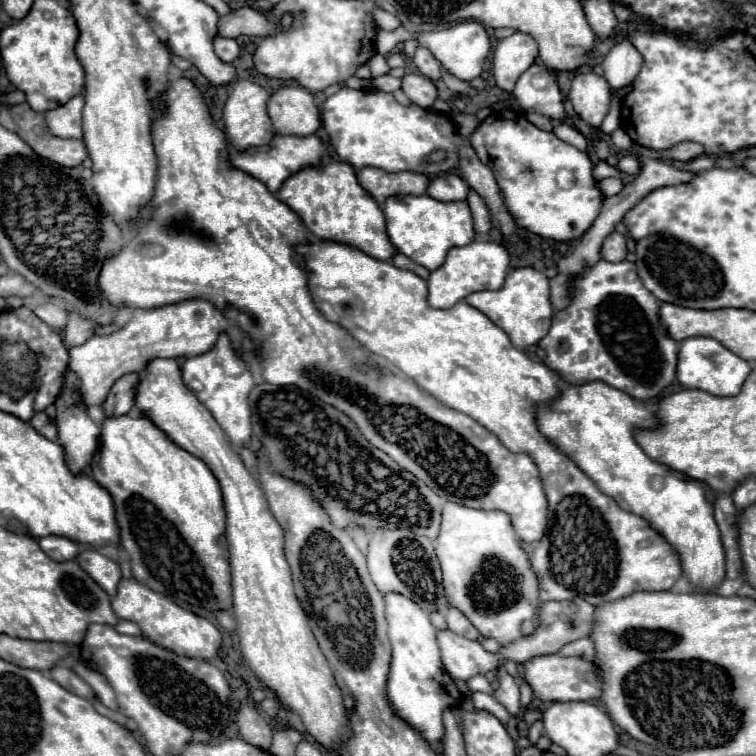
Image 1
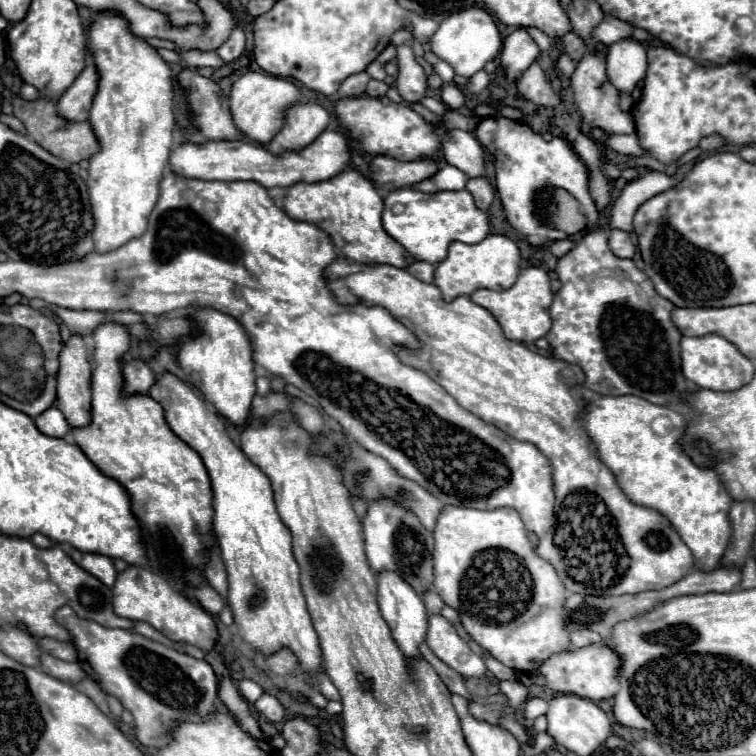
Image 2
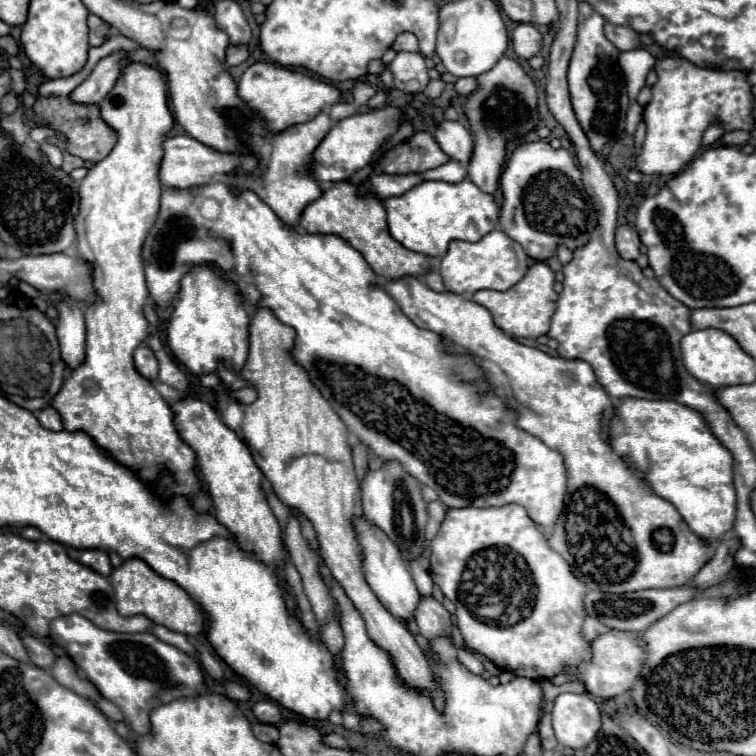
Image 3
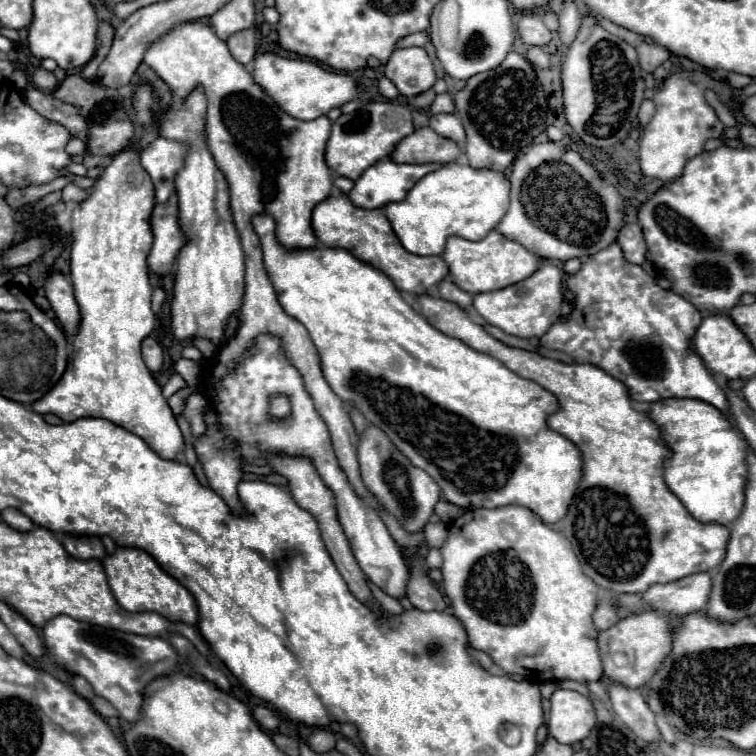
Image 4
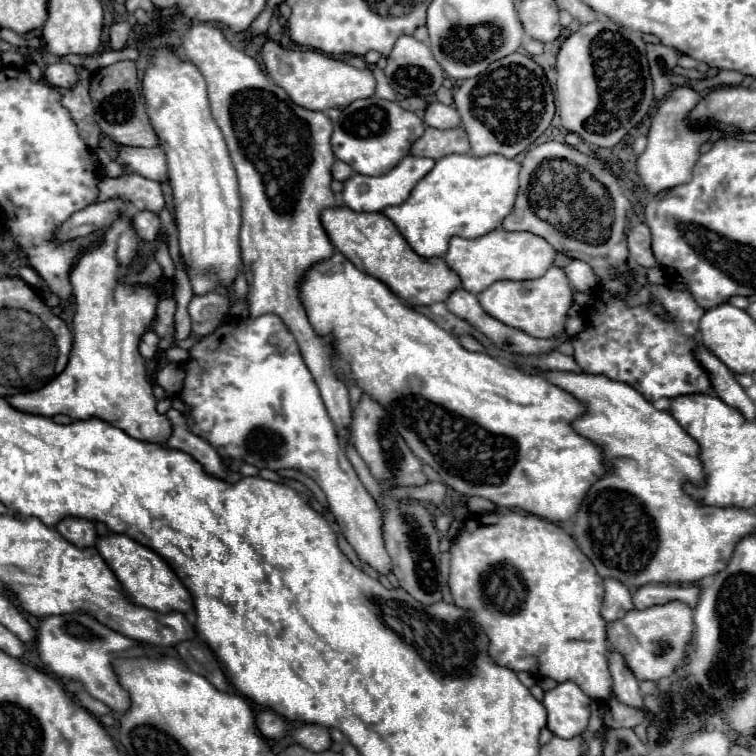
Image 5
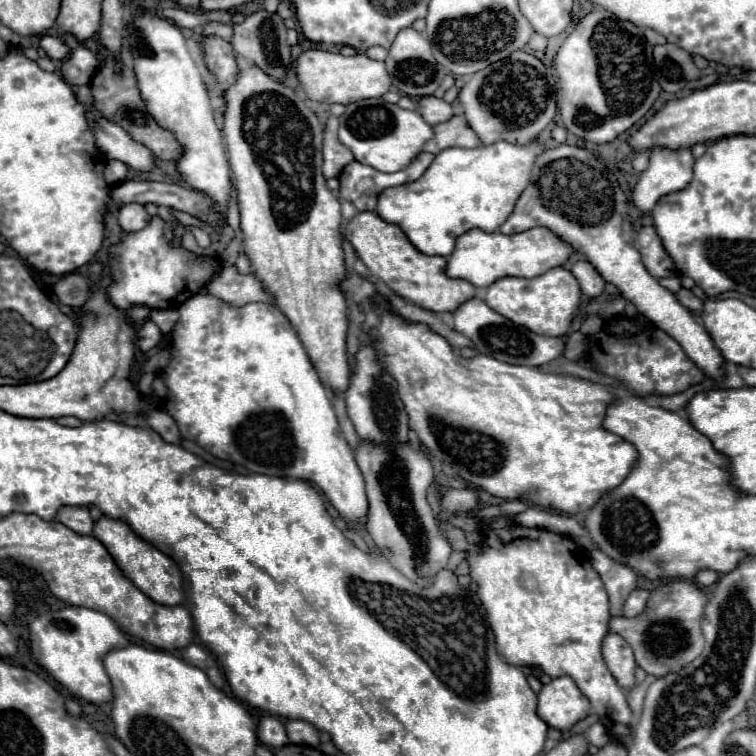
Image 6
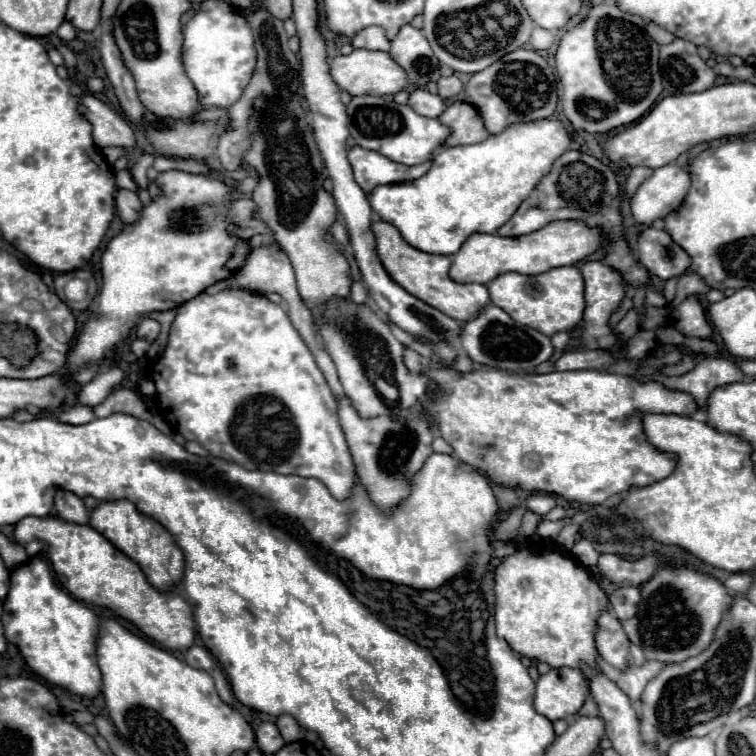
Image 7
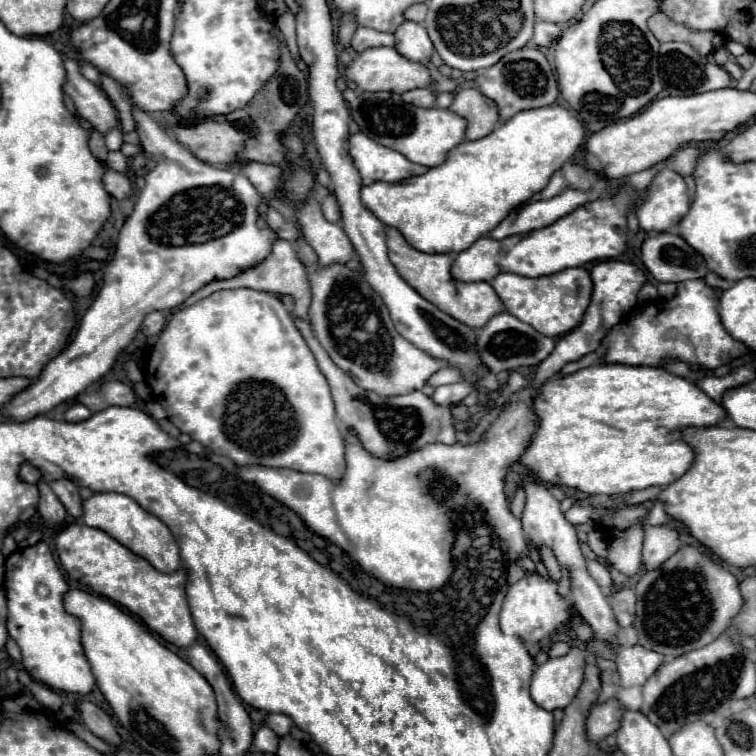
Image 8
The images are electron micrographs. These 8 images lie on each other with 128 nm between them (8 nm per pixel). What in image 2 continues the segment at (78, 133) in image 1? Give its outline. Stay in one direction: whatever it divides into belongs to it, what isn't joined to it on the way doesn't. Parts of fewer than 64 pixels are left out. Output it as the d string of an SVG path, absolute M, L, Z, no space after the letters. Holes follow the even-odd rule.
M90 64L74 80L74 84L60 96L58 112L70 122L88 120L96 90L98 90L98 70L94 64Z

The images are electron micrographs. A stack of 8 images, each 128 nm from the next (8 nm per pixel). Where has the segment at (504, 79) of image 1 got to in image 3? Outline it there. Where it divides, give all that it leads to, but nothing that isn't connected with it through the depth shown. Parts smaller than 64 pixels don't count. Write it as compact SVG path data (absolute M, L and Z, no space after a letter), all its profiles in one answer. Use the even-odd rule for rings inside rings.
M522 22L512 32L512 46L520 58L530 58L542 48L542 32L528 22Z

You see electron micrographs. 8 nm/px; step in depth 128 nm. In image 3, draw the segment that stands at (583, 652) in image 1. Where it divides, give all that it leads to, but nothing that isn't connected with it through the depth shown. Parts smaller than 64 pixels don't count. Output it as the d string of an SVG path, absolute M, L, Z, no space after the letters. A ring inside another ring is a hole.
M588 616L586 620L584 620L584 626L582 626L582 632L584 632L584 636L586 636L586 640L596 640L600 634L604 634L608 630L608 626L604 626L598 618L594 618L594 616Z

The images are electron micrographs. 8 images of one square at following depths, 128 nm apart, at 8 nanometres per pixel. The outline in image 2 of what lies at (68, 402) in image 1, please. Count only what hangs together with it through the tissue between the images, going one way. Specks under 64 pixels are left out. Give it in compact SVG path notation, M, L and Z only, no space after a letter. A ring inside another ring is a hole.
M70 334L60 352L58 408L72 428L90 422L90 376L92 362L84 338L80 334Z

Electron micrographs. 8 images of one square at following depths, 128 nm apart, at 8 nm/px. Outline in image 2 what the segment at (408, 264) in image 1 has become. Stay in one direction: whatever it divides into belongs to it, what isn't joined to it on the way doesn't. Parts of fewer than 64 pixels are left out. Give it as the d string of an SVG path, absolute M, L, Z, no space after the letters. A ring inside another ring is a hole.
M414 262L414 264L408 268L408 272L410 272L412 276L416 276L418 280L422 280L422 282L428 282L428 284L434 282L434 266L428 264L428 262Z

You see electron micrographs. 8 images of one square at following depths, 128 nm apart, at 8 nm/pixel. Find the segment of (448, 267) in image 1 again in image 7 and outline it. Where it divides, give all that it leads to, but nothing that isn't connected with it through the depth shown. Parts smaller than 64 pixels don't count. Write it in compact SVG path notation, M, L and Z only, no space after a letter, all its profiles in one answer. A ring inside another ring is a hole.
M556 220L548 226L518 238L502 238L498 234L472 234L452 256L450 278L460 284L486 284L500 274L518 272L536 276L558 266L572 266L594 254L602 246L602 228L586 226L582 220Z

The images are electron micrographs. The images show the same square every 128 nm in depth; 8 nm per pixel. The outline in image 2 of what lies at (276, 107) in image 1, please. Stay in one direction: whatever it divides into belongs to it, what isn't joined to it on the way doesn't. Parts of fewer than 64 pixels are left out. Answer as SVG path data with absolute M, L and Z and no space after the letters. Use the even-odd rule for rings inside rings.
M302 102L288 110L284 128L268 142L262 144L272 154L284 154L306 148L314 142L328 126L328 112L316 102Z

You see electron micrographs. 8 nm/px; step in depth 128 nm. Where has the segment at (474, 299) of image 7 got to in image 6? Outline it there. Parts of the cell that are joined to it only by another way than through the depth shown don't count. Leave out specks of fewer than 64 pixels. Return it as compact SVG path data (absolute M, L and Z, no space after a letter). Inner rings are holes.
M360 212L358 216L354 216L344 234L374 278L382 280L396 294L426 310L454 312L460 304L476 296L476 286L466 280L454 280L446 276L446 260L442 256L426 256L418 252L398 226L384 222L374 212Z

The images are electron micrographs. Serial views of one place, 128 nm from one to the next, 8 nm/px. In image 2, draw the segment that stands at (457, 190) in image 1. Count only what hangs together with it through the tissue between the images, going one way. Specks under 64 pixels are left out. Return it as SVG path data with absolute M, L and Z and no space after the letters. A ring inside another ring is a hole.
M444 164L434 176L414 184L414 190L422 190L422 192L438 192L438 190L462 190L466 186L468 176L458 170L456 166Z

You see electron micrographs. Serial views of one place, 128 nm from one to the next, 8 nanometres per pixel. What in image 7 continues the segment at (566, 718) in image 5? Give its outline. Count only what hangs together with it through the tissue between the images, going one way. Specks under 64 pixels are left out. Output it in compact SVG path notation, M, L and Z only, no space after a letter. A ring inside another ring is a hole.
M552 668L536 680L534 708L554 722L578 712L586 694L588 682L580 668Z

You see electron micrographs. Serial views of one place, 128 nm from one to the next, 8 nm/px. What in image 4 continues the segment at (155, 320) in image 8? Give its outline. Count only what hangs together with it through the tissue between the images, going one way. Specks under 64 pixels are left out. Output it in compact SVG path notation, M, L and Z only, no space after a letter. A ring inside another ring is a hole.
M152 336L144 338L144 342L142 342L142 358L144 358L150 372L160 370L160 366L162 366L162 346L160 346L160 342L156 338L152 338Z

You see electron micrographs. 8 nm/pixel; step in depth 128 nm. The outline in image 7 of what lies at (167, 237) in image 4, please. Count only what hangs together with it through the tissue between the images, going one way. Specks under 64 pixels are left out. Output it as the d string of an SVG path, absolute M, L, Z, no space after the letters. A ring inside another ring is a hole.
M118 190L116 192L116 208L118 208L118 214L120 218L130 224L130 222L136 222L138 220L138 214L142 210L142 202L138 198L136 192L132 190Z

